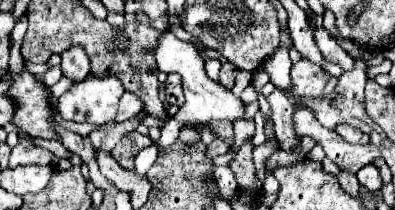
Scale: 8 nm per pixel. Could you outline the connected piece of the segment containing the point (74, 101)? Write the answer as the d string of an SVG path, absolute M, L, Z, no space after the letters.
M88 76L86 80L72 84L72 88L58 98L56 108L64 120L102 126L116 120L122 94L124 86L116 76Z

